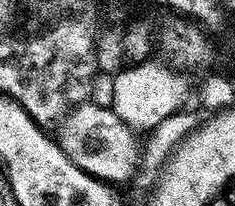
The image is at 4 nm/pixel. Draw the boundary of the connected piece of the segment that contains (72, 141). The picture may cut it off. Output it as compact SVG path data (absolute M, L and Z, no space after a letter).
M86 103L77 106L72 113L62 122L62 137L59 144L65 150L65 154L81 169L85 169L92 177L97 177L114 187L121 187L124 181L129 181L137 173L137 168L143 165L143 149L137 146L137 137L128 123L117 115L112 108L97 105L98 103Z

